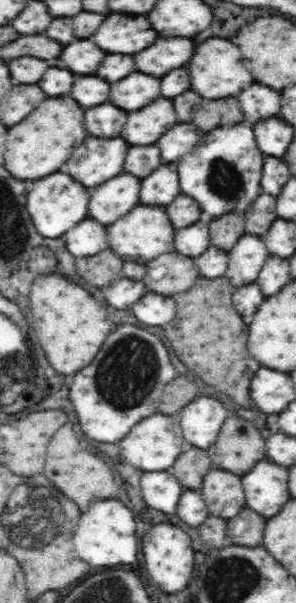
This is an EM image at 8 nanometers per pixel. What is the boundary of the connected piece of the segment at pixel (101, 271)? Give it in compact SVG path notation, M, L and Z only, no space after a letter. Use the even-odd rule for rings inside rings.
M108 249L108 251L102 251L98 255L78 259L76 261L76 269L78 269L80 277L84 281L88 281L90 285L104 287L104 285L110 285L112 281L124 277L124 273L122 273L122 259L120 259L120 265L116 263L118 259L120 257L114 251Z

